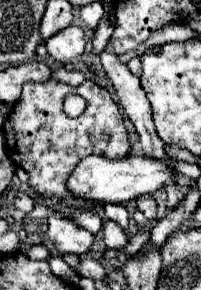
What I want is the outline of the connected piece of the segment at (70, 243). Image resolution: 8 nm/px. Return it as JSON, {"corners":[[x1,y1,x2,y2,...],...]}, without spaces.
{"corners":[[52,212,48,216,48,240,56,248,58,254,84,254,90,250,94,242,94,234,80,228,74,220,60,212]]}

